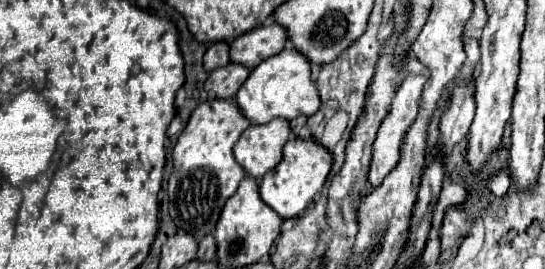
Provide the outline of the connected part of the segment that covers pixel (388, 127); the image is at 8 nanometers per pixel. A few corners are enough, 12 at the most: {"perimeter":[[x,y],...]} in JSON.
{"perimeter":[[426,76],[398,88],[372,148],[372,186],[398,162]]}

